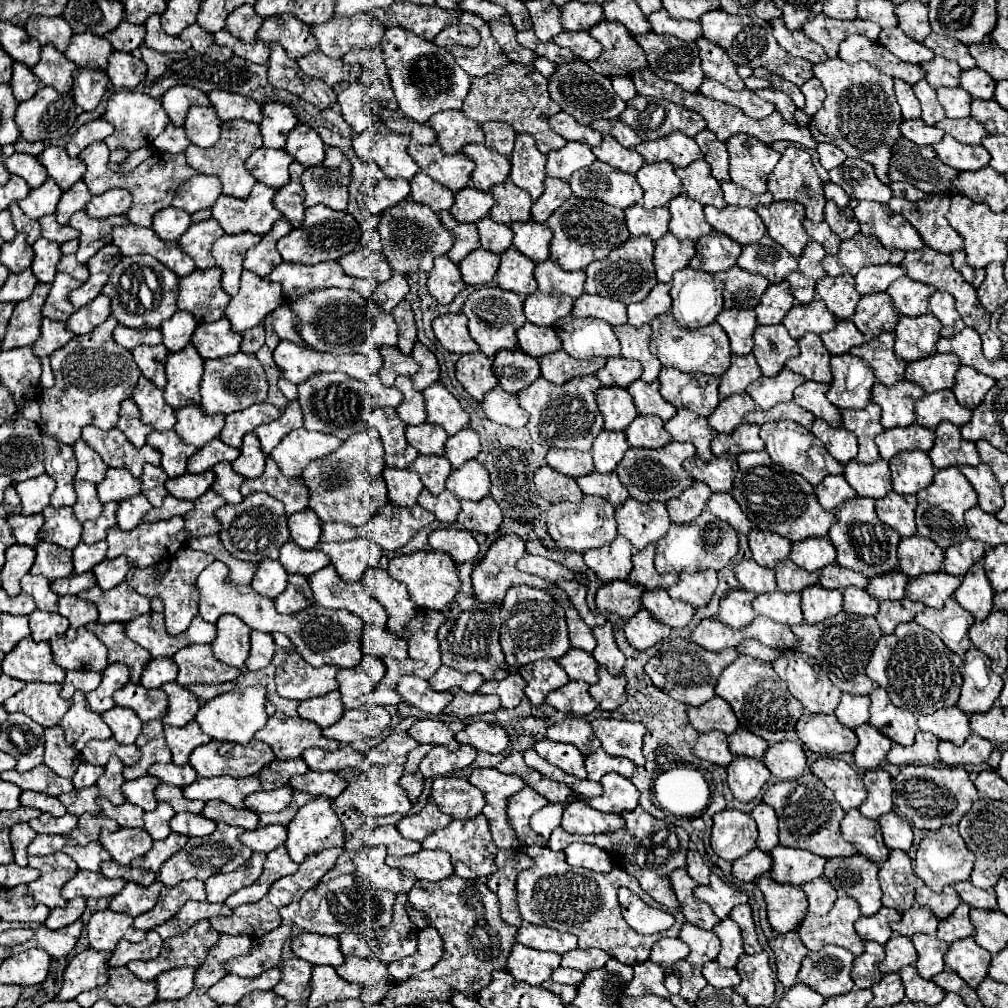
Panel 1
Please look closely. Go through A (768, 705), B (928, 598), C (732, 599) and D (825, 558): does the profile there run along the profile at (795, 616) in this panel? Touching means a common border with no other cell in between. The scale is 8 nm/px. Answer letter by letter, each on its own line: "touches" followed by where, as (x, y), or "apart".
A: apart
B: apart
C: touches (753, 606)
D: apart

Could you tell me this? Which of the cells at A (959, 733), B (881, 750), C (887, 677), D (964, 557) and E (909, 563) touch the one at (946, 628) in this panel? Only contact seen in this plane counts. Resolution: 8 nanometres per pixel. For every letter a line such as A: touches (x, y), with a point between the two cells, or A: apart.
A: apart
B: apart
C: touches (939, 638)
D: apart
E: apart

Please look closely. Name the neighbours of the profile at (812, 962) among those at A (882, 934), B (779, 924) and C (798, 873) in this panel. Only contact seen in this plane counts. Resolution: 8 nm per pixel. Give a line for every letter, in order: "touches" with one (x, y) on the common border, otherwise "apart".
A: apart
B: apart
C: apart

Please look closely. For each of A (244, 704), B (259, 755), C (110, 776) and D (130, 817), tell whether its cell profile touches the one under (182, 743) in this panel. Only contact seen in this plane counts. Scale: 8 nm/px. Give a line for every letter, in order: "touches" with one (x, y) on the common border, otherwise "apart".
A: touches (203, 731)
B: touches (198, 747)
C: apart
D: apart

